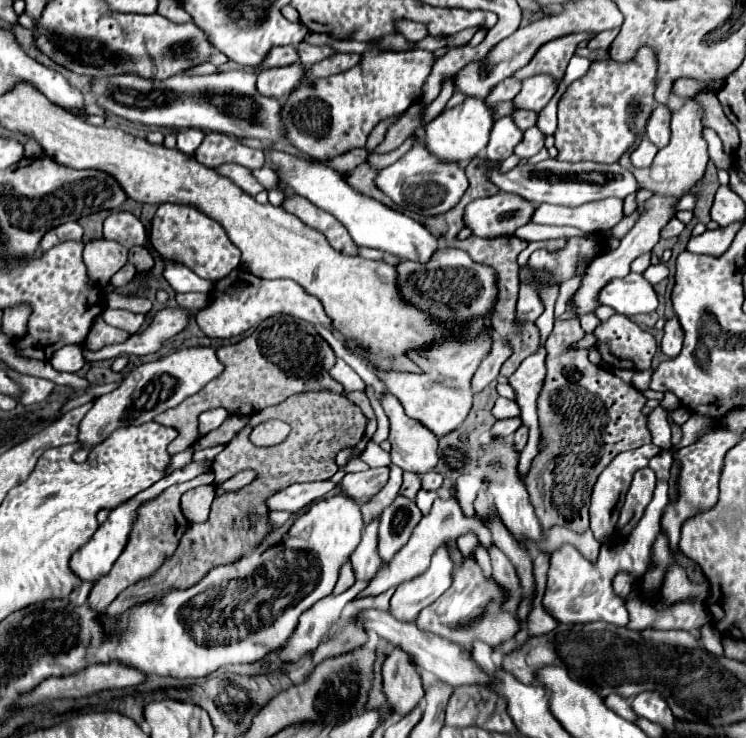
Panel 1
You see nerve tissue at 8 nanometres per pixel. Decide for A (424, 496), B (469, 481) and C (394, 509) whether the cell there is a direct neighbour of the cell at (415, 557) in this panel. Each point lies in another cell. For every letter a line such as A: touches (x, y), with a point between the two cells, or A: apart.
A: touches (431, 506)
B: touches (462, 508)
C: touches (408, 539)

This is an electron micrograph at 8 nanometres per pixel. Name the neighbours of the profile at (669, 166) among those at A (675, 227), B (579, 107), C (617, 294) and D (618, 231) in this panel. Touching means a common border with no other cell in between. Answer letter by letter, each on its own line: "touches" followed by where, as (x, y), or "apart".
A: touches (664, 225)
B: touches (630, 147)
C: touches (605, 284)
D: touches (633, 224)

